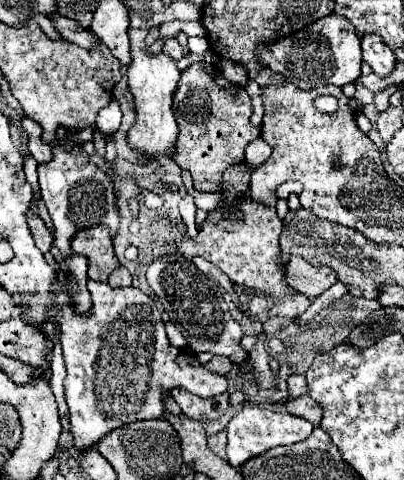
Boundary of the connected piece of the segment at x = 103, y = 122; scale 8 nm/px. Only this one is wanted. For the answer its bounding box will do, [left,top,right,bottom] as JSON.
[96,99,121,136]

